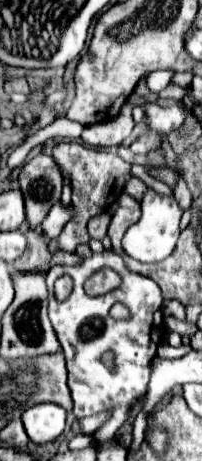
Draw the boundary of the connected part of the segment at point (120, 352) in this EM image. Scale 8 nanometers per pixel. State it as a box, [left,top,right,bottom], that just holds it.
[47,250,165,442]

